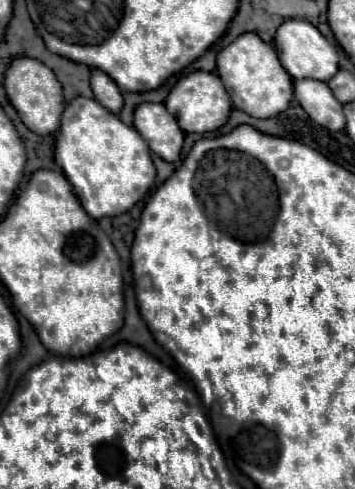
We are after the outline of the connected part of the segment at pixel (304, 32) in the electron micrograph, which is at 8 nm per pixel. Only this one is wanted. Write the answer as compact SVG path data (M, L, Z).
M298 18L284 20L278 26L278 30L276 30L274 46L276 46L276 52L280 56L282 66L296 80L300 80L300 78L314 78L314 80L326 82L326 80L330 80L338 72L338 52L336 52L336 48L308 20L298 20Z

